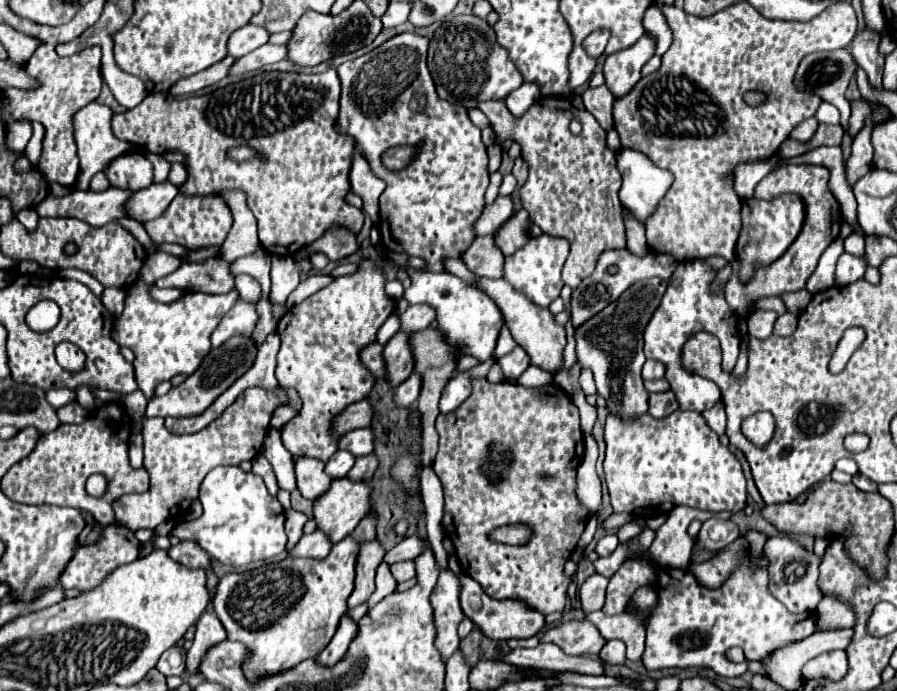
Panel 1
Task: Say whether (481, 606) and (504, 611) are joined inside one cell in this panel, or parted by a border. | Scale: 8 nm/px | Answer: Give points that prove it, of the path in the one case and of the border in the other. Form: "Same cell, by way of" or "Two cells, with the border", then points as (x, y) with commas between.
Same cell, by way of (492, 605)

